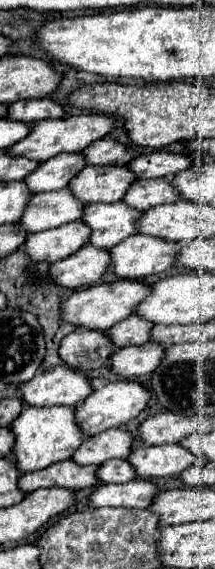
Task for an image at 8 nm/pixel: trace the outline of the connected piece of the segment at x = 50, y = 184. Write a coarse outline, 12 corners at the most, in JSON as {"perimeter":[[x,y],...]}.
{"perimeter":[[57,154],[23,178],[31,194],[61,190],[81,154]]}

